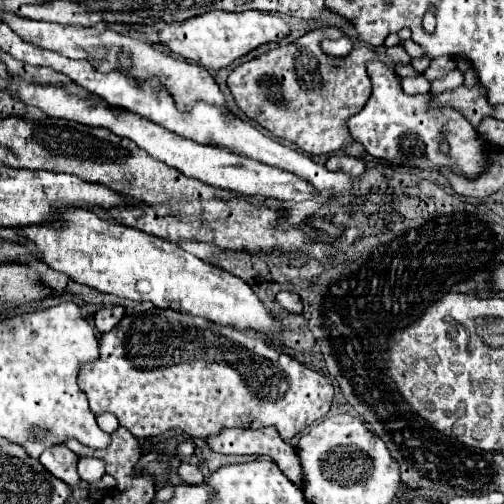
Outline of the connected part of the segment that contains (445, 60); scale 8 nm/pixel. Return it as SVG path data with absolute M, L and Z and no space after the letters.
M443 56L443 58L435 58L435 60L431 60L431 64L429 64L429 68L423 72L423 76L425 76L427 80L435 80L435 78L443 76L445 72L453 70L455 66L457 66L455 58L449 58L449 56Z

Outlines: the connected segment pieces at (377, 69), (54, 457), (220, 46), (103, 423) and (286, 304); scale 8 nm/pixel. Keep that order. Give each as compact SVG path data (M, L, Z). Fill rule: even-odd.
M381 60L371 62L367 72L373 82L373 94L365 108L347 122L351 136L365 146L365 150L375 158L385 158L393 164L405 164L413 168L431 168L449 166L465 174L467 178L477 178L485 164L483 140L475 134L473 126L455 110L447 108L429 108L427 96L407 96L401 90L401 84L395 72ZM447 136L451 152L449 156L439 152L439 138Z
M55 444L51 448L47 448L41 456L39 462L59 480L63 480L65 484L69 484L71 488L77 486L81 482L79 474L77 474L77 460L79 456L75 456L69 448L65 448L63 444Z
M209 10L185 22L167 24L163 30L159 30L159 42L189 62L197 62L207 70L219 70L227 68L233 60L241 58L249 50L267 42L277 42L287 34L289 34L287 20L275 14L263 14L256 10L243 12Z
M101 414L101 416L97 416L97 424L107 434L113 434L119 428L119 420L113 414Z
M279 292L279 294L277 294L277 302L279 302L285 310L289 310L291 314L301 314L301 310L303 310L301 298L299 298L297 294L293 294L293 292Z

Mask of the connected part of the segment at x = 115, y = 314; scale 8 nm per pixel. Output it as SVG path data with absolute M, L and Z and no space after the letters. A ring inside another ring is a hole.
M109 306L109 308L101 308L95 314L95 326L99 332L109 332L111 328L115 328L119 324L119 320L125 316L125 308L123 306Z

